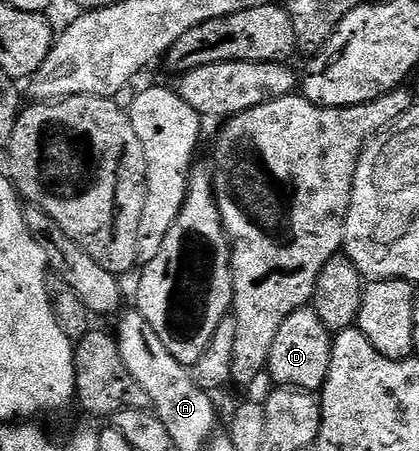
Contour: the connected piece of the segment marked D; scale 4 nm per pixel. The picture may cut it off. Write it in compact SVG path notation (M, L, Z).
M314 307L298 308L285 318L285 322L281 322L281 330L277 330L277 338L273 338L267 363L269 376L276 380L276 385L318 393L329 374L332 339L332 333L327 331L321 318L317 318Z

